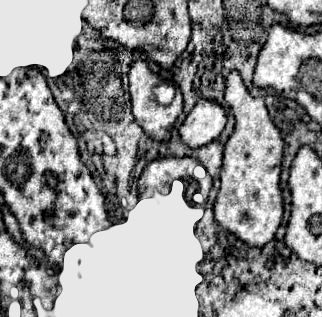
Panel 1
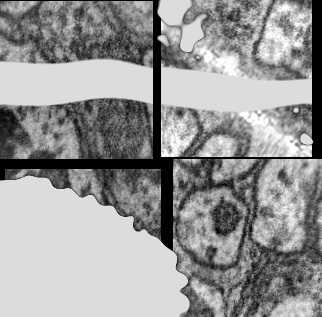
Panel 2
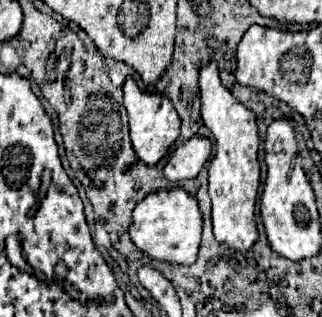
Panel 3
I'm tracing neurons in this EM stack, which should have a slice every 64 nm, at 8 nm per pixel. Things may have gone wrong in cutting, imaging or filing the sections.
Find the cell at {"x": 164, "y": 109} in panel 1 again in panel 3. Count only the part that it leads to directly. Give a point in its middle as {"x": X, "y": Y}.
{"x": 155, "y": 125}

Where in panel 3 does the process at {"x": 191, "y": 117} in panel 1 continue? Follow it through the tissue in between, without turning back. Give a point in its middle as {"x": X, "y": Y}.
{"x": 186, "y": 164}

